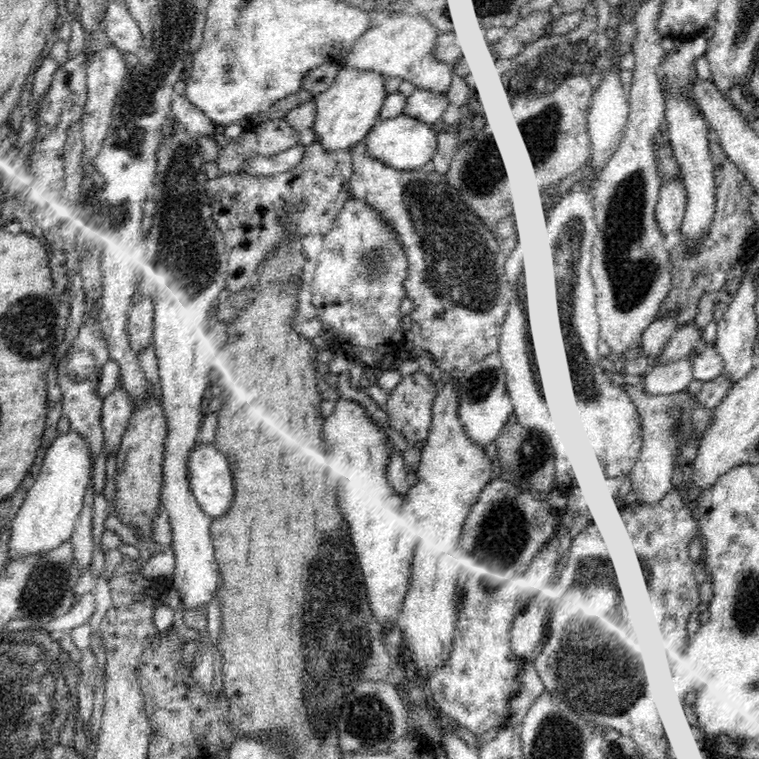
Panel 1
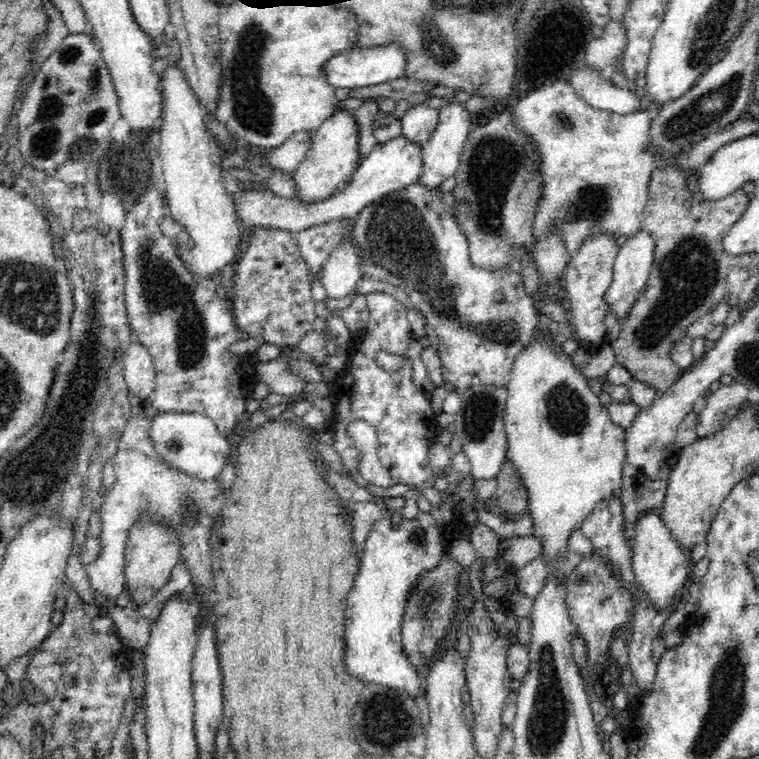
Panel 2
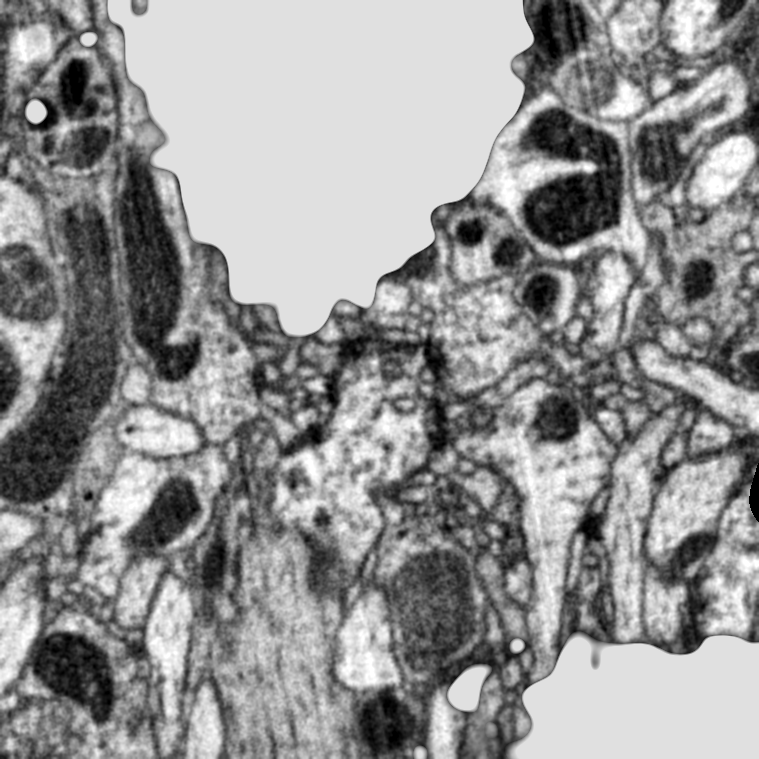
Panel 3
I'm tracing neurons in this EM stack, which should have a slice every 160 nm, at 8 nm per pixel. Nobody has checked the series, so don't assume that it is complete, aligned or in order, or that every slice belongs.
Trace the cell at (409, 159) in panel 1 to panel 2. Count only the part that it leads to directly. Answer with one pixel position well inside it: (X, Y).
(392, 166)

